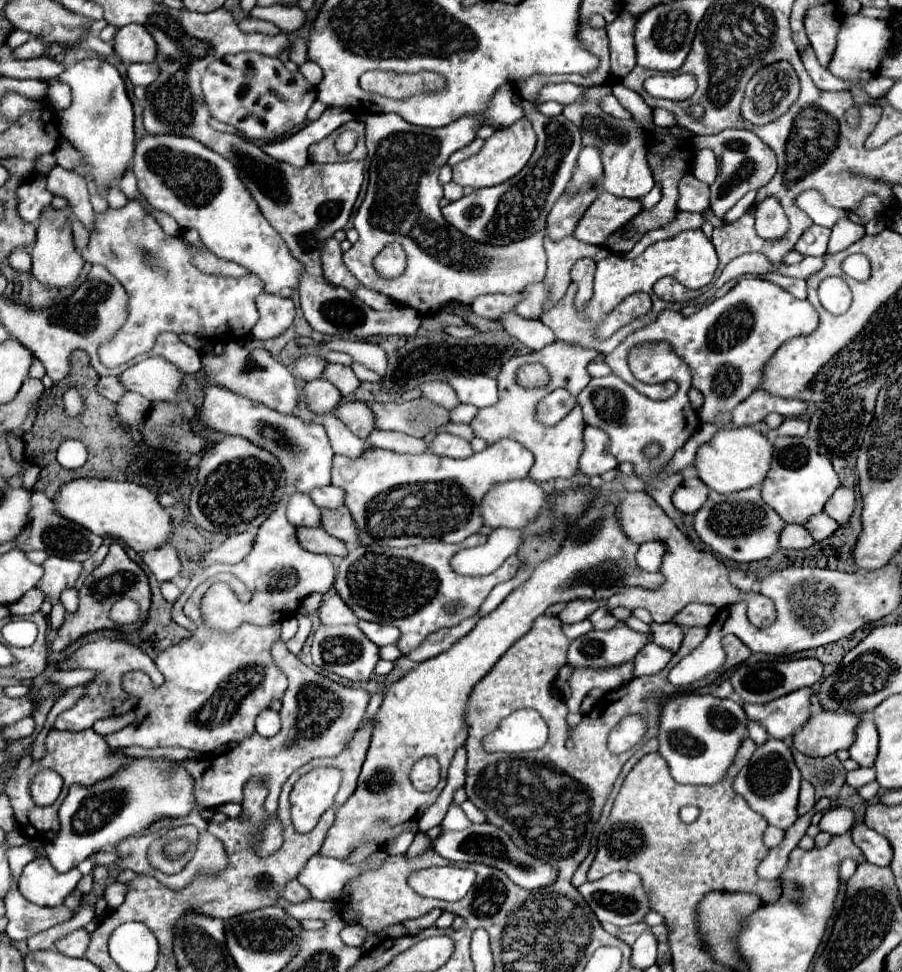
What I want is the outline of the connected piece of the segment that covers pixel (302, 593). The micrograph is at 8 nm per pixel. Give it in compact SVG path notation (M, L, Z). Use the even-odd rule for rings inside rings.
M280 504L270 516L268 520L258 528L258 534L254 538L254 546L252 546L252 552L238 564L234 566L228 566L228 564L214 564L210 568L206 568L202 574L196 574L192 576L188 588L182 592L182 596L174 602L174 608L172 608L172 618L174 622L178 622L180 626L184 626L186 630L194 630L196 624L184 616L182 612L182 606L184 602L190 598L190 594L194 592L194 588L218 574L218 572L232 572L236 578L240 578L248 590L252 592L252 600L250 600L250 606L254 610L252 614L252 624L256 626L268 626L272 622L282 622L284 616L292 614L296 606L300 606L300 602L314 594L314 592L320 592L320 594L326 594L330 590L330 584L334 584L334 566L332 566L332 560L330 556L324 556L324 554L312 554L312 552L306 552L300 548L298 544L298 538L296 538L296 528L286 520L286 514L284 514L284 506ZM296 574L296 584L286 584L294 578Z

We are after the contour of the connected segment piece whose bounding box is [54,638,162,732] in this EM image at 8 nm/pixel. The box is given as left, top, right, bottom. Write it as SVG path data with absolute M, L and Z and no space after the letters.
M98 638L98 640L84 642L74 654L70 654L68 658L58 662L58 670L92 670L94 678L86 684L86 692L76 700L76 704L70 710L64 710L56 718L56 722L54 722L56 730L76 730L78 732L78 730L90 728L96 720L126 714L132 706L132 700L124 694L122 684L120 684L124 672L144 670L144 672L148 672L148 676L154 680L156 686L162 684L162 676L156 670L156 664L150 660L148 654L144 654L138 646L134 646L126 640L114 640L114 638Z

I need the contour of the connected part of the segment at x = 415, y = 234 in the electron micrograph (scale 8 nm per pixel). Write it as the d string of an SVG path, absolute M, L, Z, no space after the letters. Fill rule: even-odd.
M503 85L490 98L484 114L466 114L444 128L418 128L396 114L360 116L366 126L368 160L372 160L370 182L366 198L354 218L354 228L360 238L348 252L344 252L344 264L360 284L426 316L438 312L448 302L470 304L476 296L492 292L518 294L526 284L544 278L544 232L526 238L526 242L484 246L464 238L464 234L448 226L440 212L440 168L448 162L450 154L468 146L476 138L478 128L486 124L510 126L514 120L524 116L522 108L512 101L513 94L511 85ZM392 242L398 242L404 248L408 266L396 278L382 278L374 268L374 258L386 244Z

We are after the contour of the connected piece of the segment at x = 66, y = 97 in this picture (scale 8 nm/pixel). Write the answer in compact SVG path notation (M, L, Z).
M50 78L50 80L44 80L48 84L48 100L54 104L56 110L64 110L70 102L70 90L68 90L68 84L62 82L60 78Z

